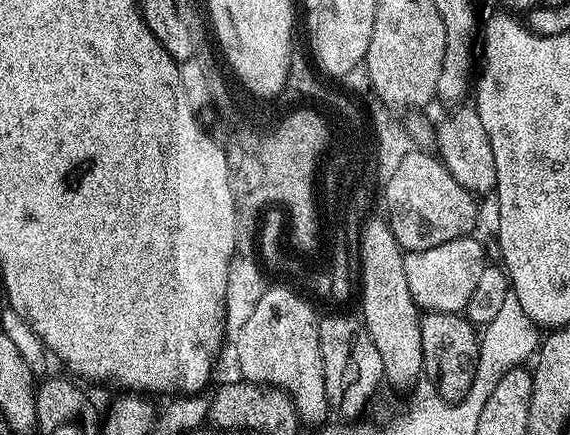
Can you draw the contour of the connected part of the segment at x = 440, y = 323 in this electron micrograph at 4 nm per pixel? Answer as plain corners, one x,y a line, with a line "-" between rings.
430,310
421,314
424,377
433,381
432,389
448,402
457,402
471,388
479,364
479,330
464,313

